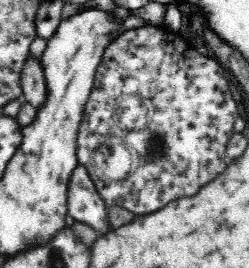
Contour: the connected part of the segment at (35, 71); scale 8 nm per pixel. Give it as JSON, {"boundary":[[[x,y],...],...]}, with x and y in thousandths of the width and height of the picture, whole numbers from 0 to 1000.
{"boundary":[[[116,198],[84,269],[88,369],[153,403],[189,362],[189,321],[161,216]]]}

